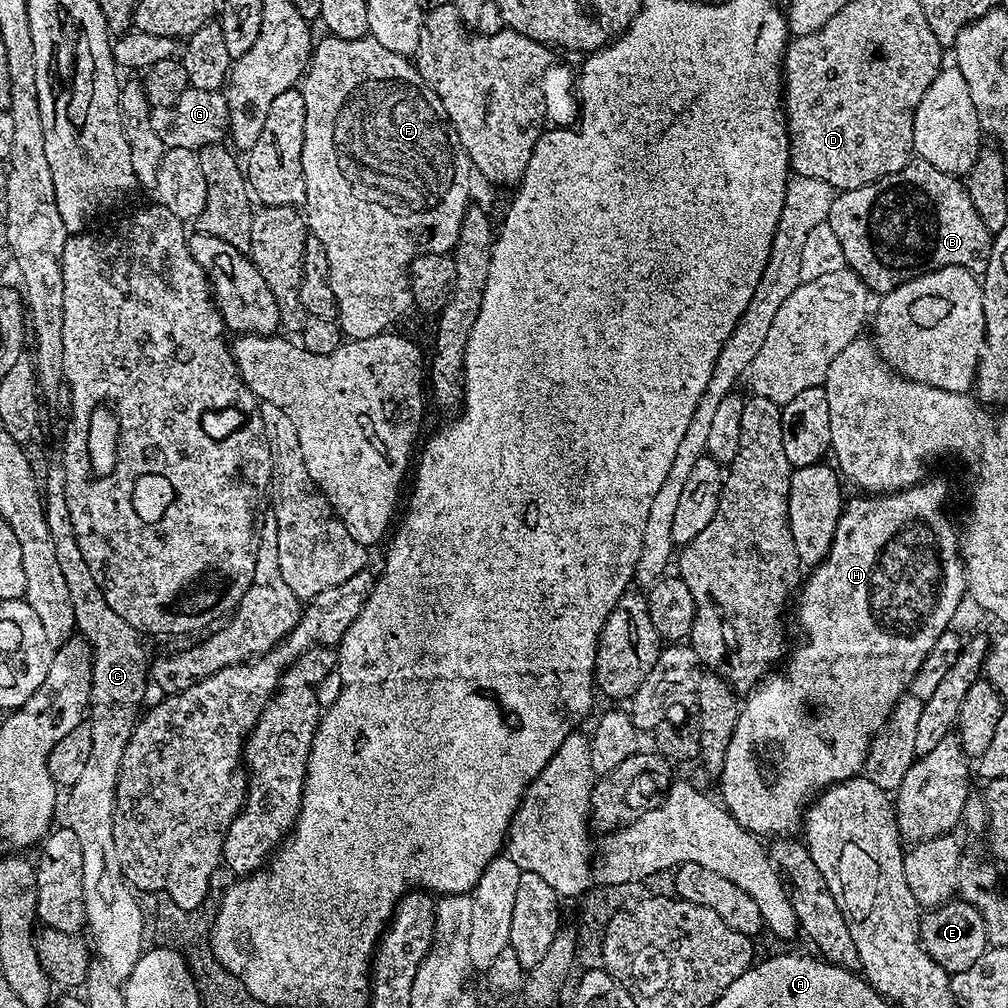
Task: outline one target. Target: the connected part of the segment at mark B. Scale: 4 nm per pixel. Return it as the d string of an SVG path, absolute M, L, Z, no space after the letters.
M919 158L909 160L907 166L873 184L854 190L837 191L832 198L827 221L842 242L842 254L848 259L847 267L862 278L869 293L883 294L913 280L922 272L933 272L946 266L958 266L983 274L990 262L994 233L982 222L974 202L970 200L965 181L951 176L930 162Z

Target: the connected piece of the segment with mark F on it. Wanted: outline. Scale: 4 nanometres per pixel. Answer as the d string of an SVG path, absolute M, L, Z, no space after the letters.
M325 35L325 40L315 45L312 55L308 62L308 67L302 77L302 91L304 101L306 102L306 138L302 138L302 174L306 178L306 202L302 205L303 211L306 213L308 221L308 231L311 235L318 238L318 242L322 242L322 246L326 246L326 258L328 259L328 273L330 274L330 288L334 290L336 298L336 311L338 313L338 323L340 331L348 340L361 340L362 338L370 338L371 336L379 336L387 333L388 328L395 322L399 316L404 316L413 307L412 291L408 285L408 271L414 262L414 258L418 258L422 254L442 254L443 252L451 253L458 242L458 234L462 230L462 218L465 210L468 209L472 192L472 176L474 177L474 169L472 160L466 154L466 150L462 146L462 142L458 138L458 134L454 130L454 126L450 122L450 118L446 114L446 110L442 106L442 102L438 98L438 94L434 94L434 90L430 90L430 86L422 78L422 74L417 70L415 63L407 56L399 56L394 54L394 50L386 50L386 46L382 46L382 42L372 39L371 35L364 35L357 40L347 40L346 38L336 37L334 35Z

